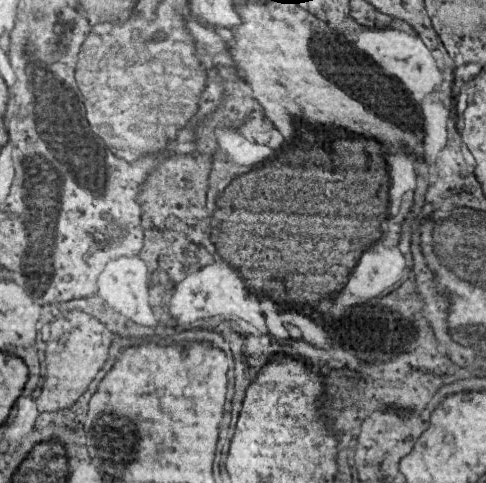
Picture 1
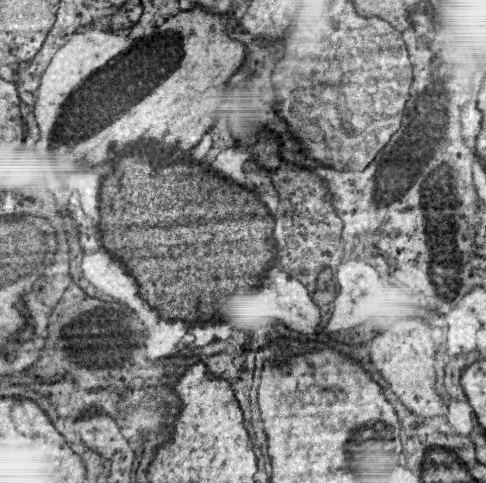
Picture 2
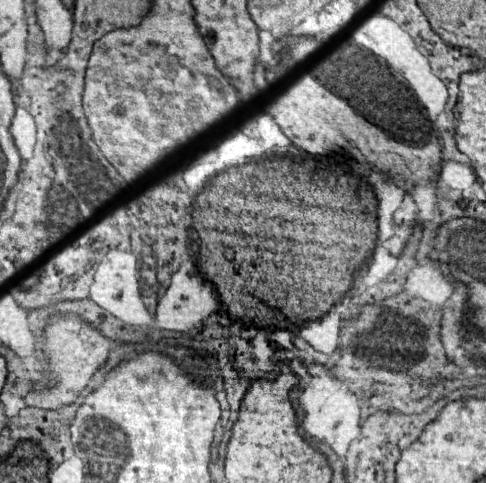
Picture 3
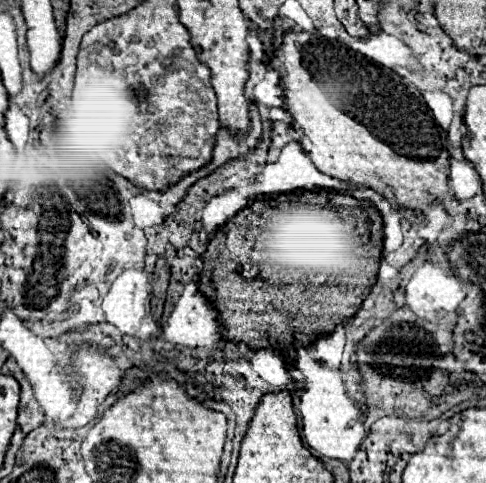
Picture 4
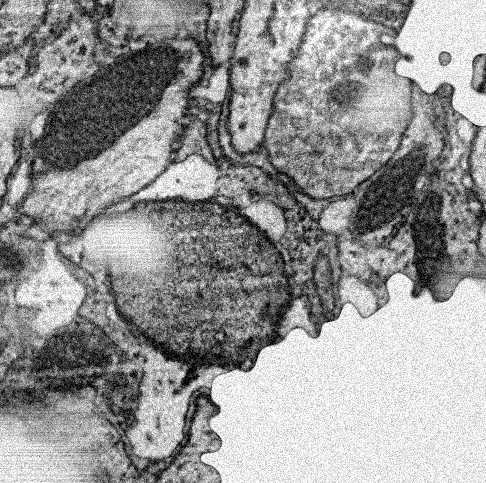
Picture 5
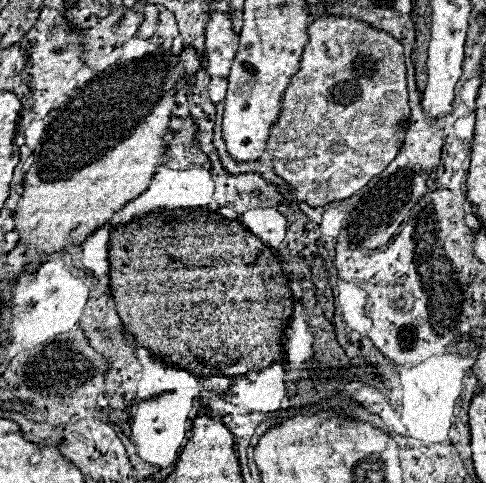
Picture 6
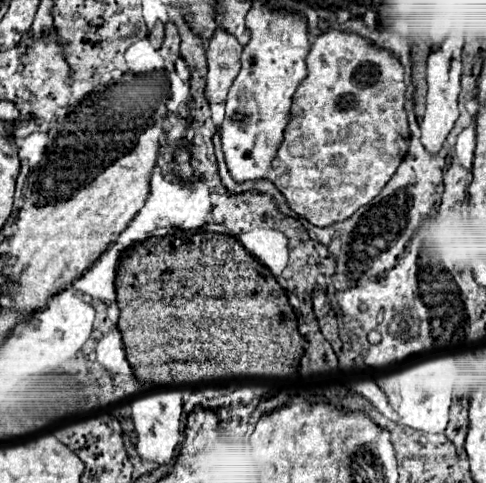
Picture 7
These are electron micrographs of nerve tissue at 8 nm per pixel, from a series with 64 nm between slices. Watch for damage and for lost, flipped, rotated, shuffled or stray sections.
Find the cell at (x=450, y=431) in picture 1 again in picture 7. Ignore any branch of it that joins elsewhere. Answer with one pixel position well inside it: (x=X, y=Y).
(x=38, y=476)

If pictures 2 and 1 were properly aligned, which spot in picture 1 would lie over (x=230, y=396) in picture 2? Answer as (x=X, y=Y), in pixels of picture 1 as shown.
(x=255, y=396)

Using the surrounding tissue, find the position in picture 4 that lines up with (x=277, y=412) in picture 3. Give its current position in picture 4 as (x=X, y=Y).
(x=284, y=420)

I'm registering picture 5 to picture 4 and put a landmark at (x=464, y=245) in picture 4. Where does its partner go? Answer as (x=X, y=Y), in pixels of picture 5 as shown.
(x=21, y=245)

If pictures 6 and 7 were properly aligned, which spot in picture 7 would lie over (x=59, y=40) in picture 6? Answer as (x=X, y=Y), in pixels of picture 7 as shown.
(x=60, y=44)

